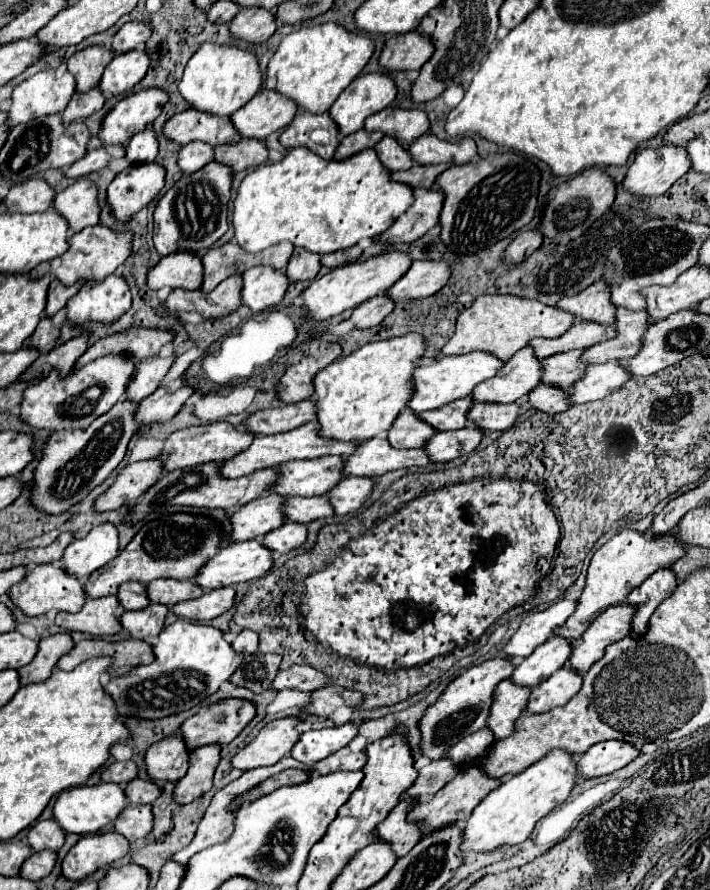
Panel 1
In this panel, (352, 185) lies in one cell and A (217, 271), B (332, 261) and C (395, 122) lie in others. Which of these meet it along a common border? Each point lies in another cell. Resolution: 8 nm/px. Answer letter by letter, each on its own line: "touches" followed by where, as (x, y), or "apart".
A: touches (240, 247)
B: touches (339, 250)
C: apart

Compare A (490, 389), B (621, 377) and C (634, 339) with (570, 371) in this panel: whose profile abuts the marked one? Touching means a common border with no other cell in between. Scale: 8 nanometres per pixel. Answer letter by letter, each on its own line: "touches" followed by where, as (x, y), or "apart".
A: touches (542, 370)
B: touches (578, 379)
C: touches (581, 358)

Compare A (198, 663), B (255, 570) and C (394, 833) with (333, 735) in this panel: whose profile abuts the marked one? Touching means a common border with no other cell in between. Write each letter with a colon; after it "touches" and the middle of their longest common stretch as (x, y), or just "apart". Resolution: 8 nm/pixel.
A: apart
B: apart
C: apart

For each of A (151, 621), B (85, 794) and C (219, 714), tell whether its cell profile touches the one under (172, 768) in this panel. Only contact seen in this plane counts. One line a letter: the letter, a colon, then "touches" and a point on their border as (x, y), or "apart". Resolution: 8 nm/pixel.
A: apart
B: apart
C: touches (184, 741)

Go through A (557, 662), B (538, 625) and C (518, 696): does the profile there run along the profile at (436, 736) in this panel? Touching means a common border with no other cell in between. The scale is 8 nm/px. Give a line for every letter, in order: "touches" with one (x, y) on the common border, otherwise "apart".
A: touches (513, 670)
B: touches (509, 657)
C: touches (492, 698)

